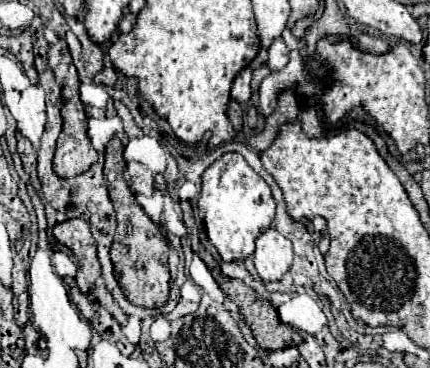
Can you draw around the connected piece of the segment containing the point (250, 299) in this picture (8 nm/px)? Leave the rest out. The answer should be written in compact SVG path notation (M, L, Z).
M223 276L217 282L225 292L225 296L239 308L257 344L263 350L273 352L287 346L297 346L301 342L301 334L285 326L279 320L277 310L267 300L259 298L259 294L255 294L249 286L245 286L239 280L229 280Z

